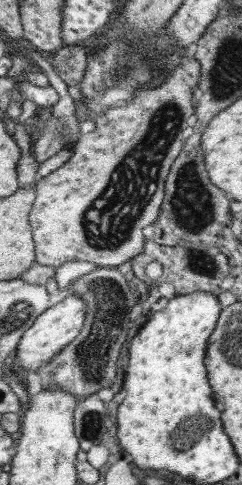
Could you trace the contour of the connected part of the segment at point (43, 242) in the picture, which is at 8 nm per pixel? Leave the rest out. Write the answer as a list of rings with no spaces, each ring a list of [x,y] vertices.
[[[183,56],[179,58],[180,64],[174,66],[170,72],[164,75],[162,82],[158,82],[156,86],[147,86],[143,89],[138,89],[124,106],[112,107],[105,110],[100,116],[88,116],[95,122],[95,128],[89,133],[83,134],[75,143],[72,143],[72,156],[58,169],[51,172],[48,176],[41,178],[36,182],[35,191],[36,198],[34,199],[32,208],[29,212],[29,223],[32,229],[32,238],[35,246],[35,262],[49,267],[54,267],[55,270],[68,260],[84,260],[86,262],[94,262],[98,267],[116,268],[122,263],[126,263],[134,259],[137,254],[143,251],[146,244],[146,239],[142,235],[142,230],[152,224],[161,212],[161,204],[165,195],[165,180],[168,176],[170,167],[173,165],[175,158],[181,152],[181,147],[184,145],[182,138],[182,130],[188,128],[188,118],[195,113],[193,107],[193,88],[197,86],[201,76],[201,64],[192,57]]]

